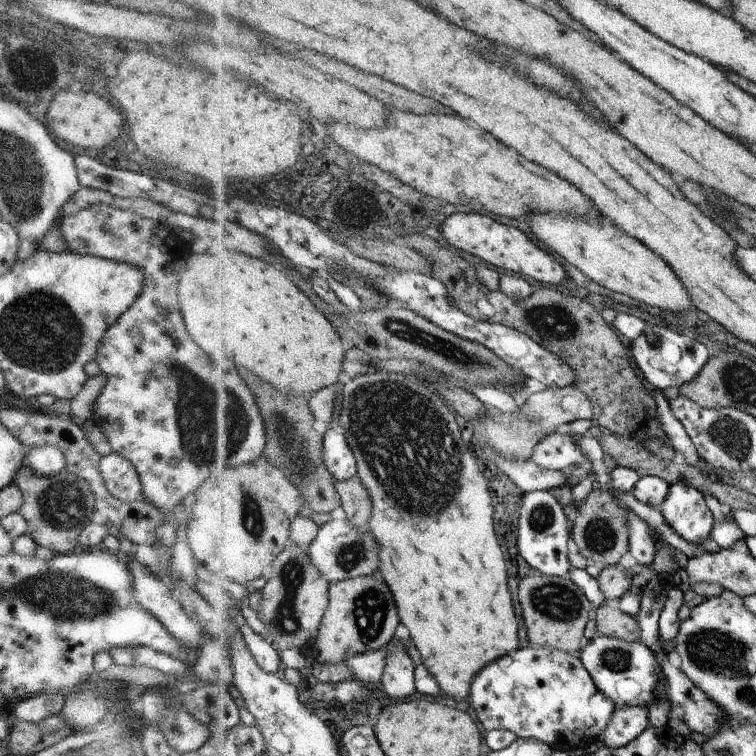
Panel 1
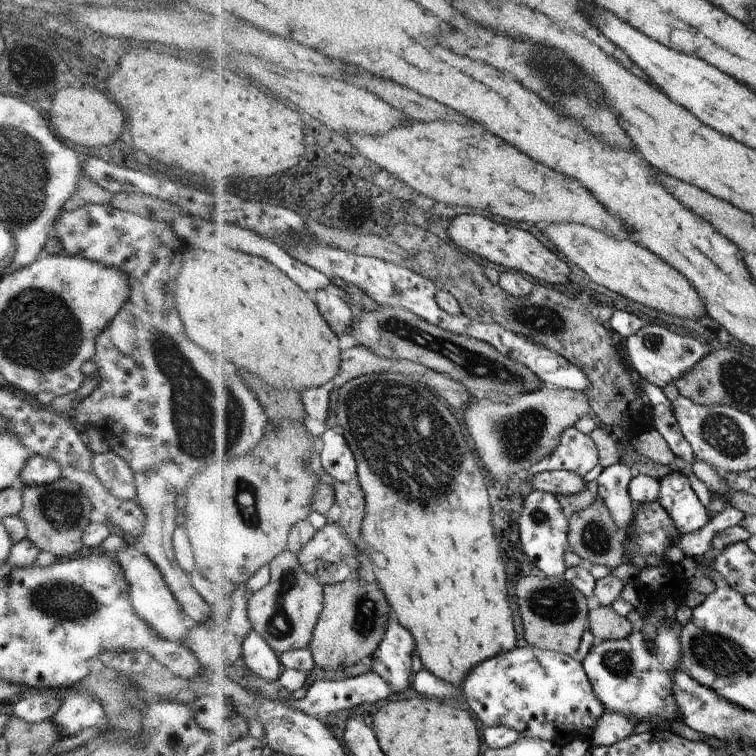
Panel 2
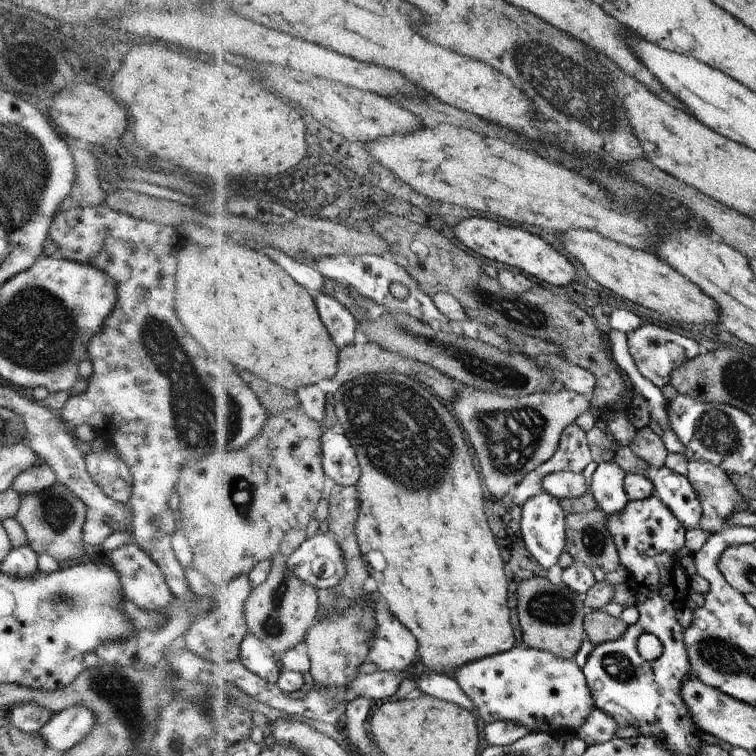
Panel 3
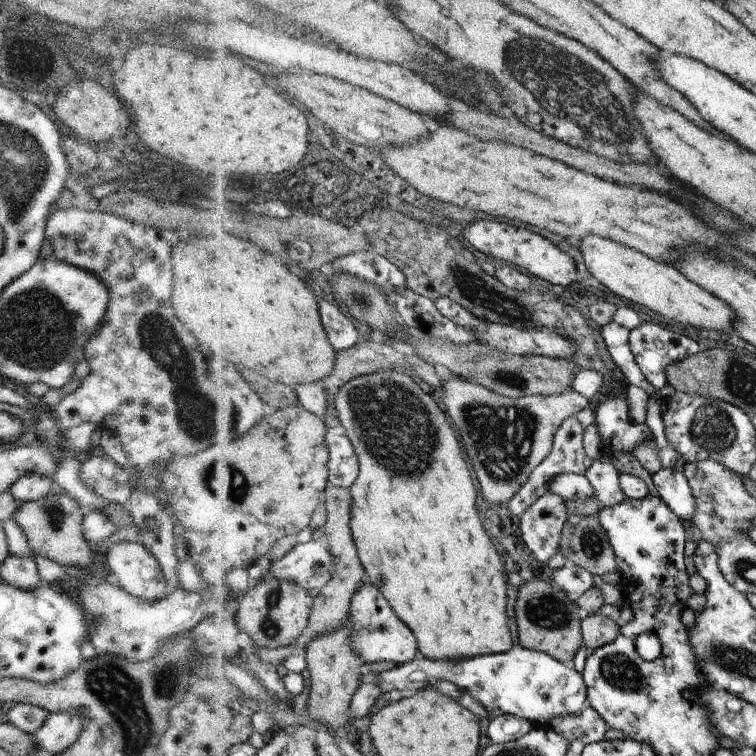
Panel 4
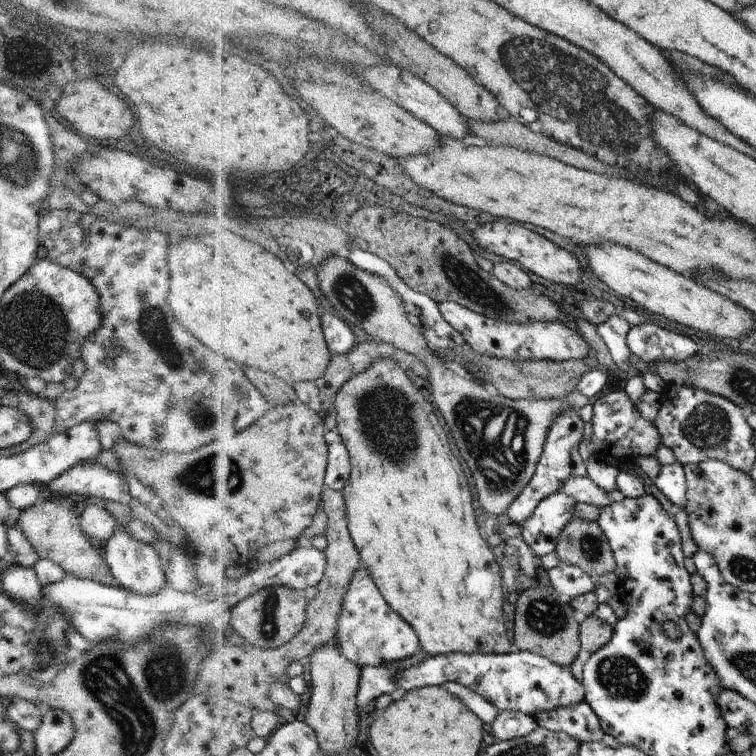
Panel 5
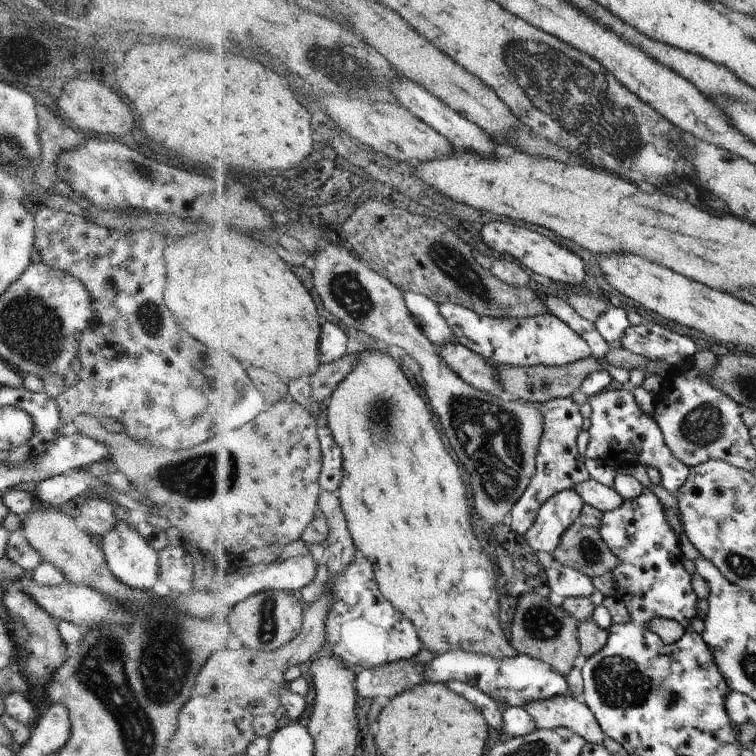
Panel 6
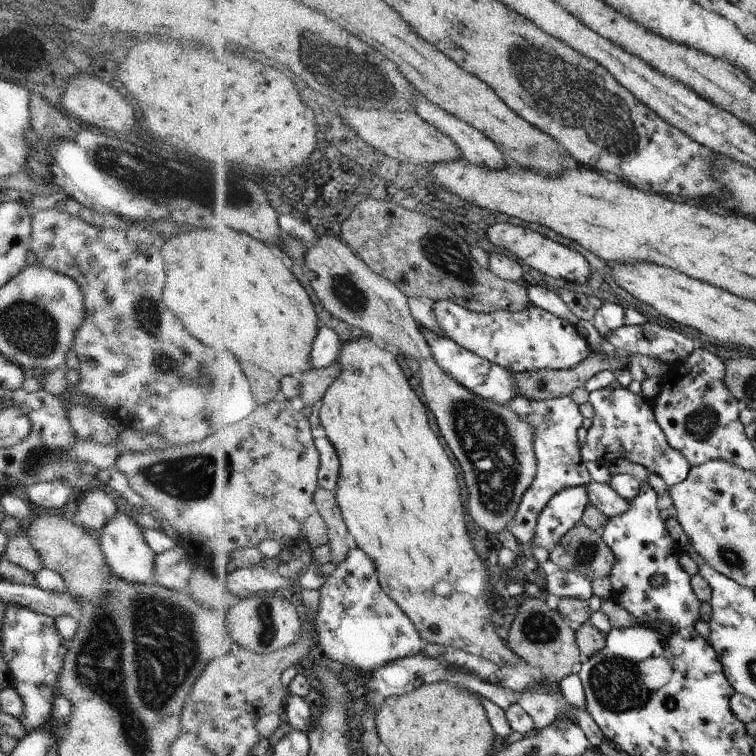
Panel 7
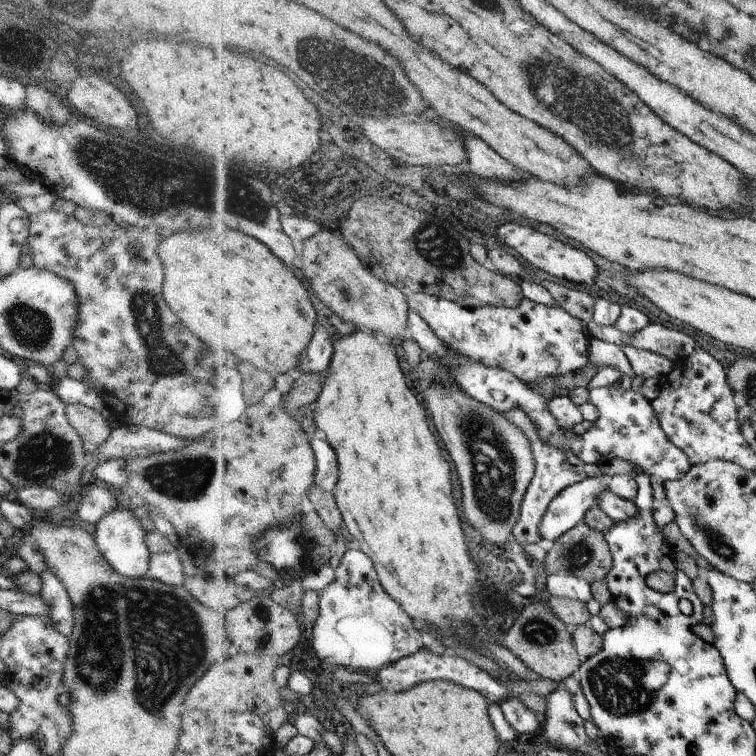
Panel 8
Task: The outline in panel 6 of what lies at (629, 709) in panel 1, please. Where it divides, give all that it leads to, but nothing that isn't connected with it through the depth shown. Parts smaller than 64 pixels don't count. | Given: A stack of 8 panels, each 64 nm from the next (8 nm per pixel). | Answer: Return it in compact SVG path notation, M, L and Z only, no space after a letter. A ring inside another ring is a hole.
M554 696L548 700L534 700L523 707L538 729L572 728L586 743L602 745L605 734L583 700Z

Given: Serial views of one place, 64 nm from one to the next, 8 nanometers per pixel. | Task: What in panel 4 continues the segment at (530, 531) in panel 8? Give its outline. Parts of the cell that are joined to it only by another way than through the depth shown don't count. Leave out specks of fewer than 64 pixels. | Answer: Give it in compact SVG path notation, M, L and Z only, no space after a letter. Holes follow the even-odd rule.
M570 416L566 418L560 428L556 430L554 434L554 440L552 440L552 450L550 454L532 470L528 480L520 486L520 490L510 498L508 501L508 511L516 516L521 517L535 500L538 500L545 493L548 493L548 484L560 476L560 474L574 473L579 475L584 475L586 472L586 466L584 465L584 460L586 460L586 452L584 451L584 446L582 445L582 434L584 434L585 427L578 422L578 418L575 416Z

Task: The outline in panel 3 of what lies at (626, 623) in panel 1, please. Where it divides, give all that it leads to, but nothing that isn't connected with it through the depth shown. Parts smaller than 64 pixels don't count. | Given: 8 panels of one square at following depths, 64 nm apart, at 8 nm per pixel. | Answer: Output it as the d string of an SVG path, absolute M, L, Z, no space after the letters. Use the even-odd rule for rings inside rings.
M603 609L590 610L586 620L584 620L586 637L595 647L619 639L620 636L624 635L624 632L627 632L627 627L620 618L610 616Z

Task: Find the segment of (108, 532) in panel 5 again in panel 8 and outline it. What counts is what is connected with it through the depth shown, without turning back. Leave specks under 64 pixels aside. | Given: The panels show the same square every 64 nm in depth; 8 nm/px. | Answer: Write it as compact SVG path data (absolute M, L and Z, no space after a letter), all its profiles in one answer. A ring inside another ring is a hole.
M88 487L79 496L81 502L76 514L84 524L88 522L96 525L98 520L104 518L104 514L112 512L118 506L116 495L113 489Z

